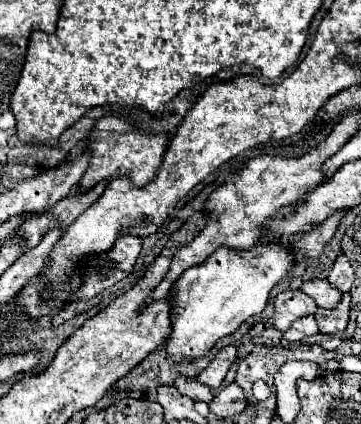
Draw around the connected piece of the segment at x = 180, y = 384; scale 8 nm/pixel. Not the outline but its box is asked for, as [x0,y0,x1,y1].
[174,375,214,403]

